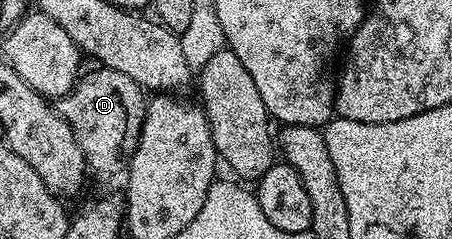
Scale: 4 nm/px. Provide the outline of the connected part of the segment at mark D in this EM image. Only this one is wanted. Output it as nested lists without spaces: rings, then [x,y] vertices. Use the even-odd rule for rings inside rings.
[[[99,66],[97,70],[91,75],[83,74],[75,82],[71,91],[57,100],[56,110],[62,114],[64,121],[68,121],[68,125],[84,153],[87,168],[93,174],[95,171],[98,175],[120,174],[119,176],[121,176],[129,168],[130,159],[138,148],[148,99],[144,94],[144,88],[136,81],[132,81],[132,77],[124,77],[124,73],[113,71],[111,67]]]

